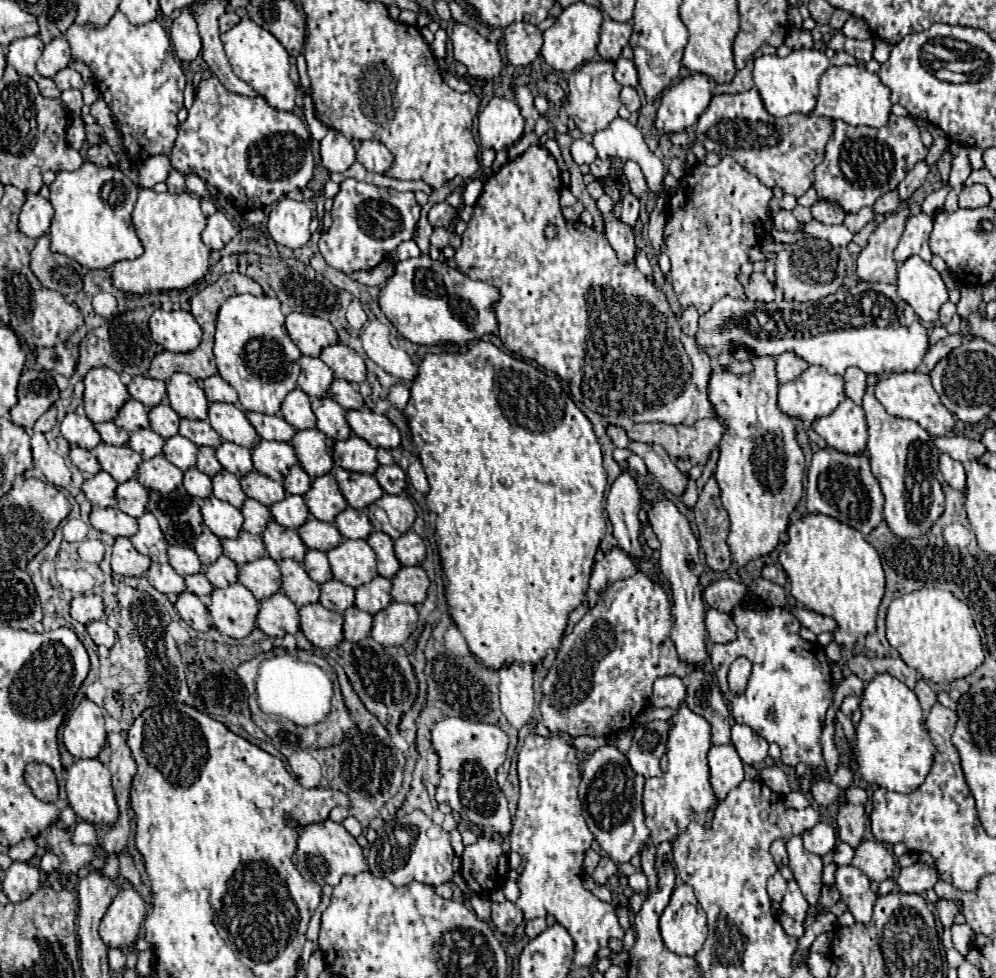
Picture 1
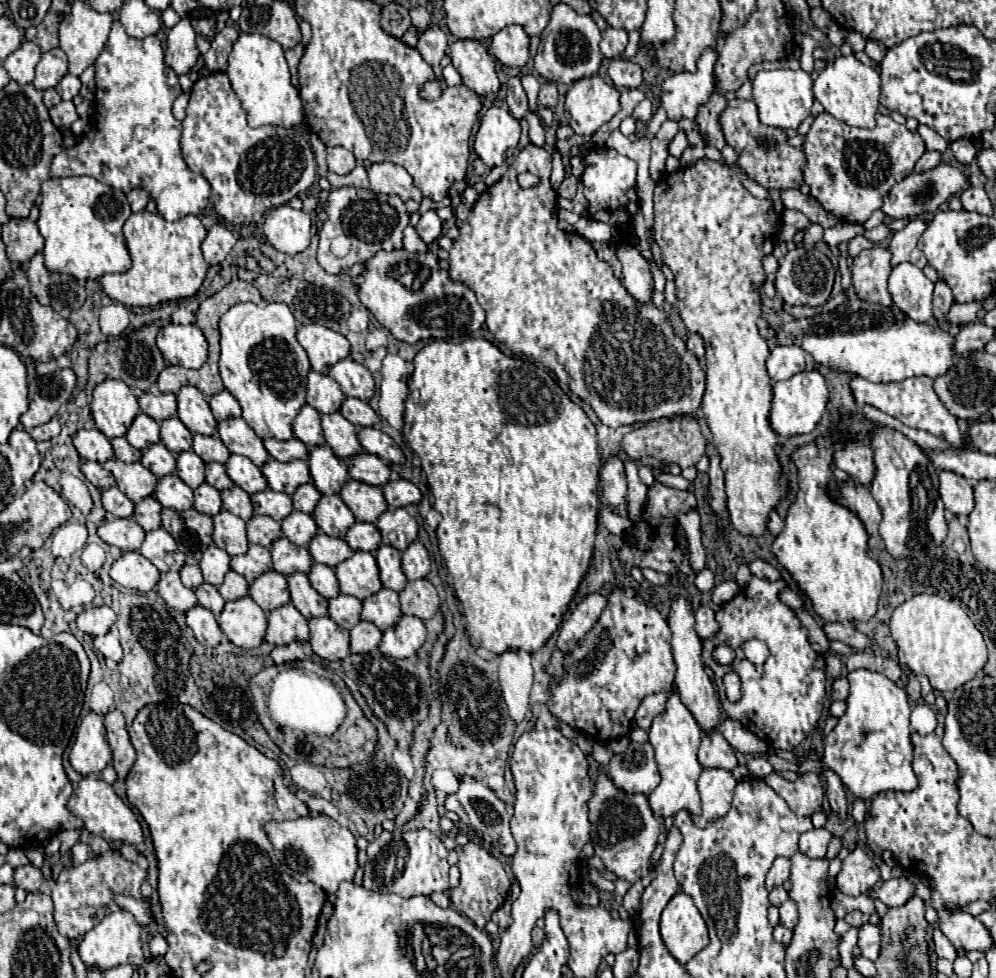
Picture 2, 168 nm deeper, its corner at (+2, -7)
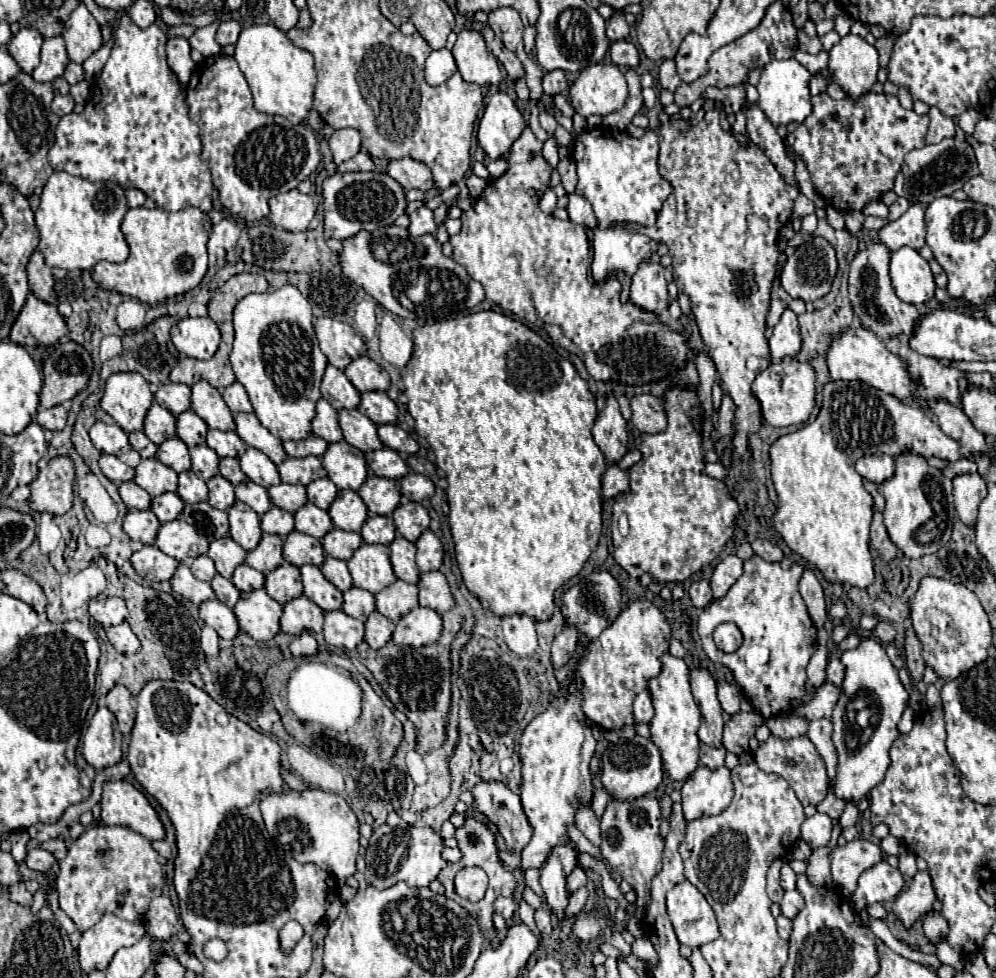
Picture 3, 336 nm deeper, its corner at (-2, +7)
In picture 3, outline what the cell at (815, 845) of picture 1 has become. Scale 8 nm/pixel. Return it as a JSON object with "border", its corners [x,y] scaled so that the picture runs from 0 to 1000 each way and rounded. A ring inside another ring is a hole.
{"border":[[[818,831],[816,835],[810,835],[804,844],[804,858],[814,866],[826,866],[832,862],[834,858],[834,850],[836,850],[836,837],[828,831]]]}

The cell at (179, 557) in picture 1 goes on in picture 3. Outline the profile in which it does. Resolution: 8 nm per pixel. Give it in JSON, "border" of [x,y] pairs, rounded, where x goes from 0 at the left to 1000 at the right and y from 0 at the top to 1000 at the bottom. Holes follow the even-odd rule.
{"border":[[[202,567],[202,570],[196,570],[194,576],[192,576],[192,586],[202,592],[202,594],[212,594],[216,590],[216,578],[214,574],[208,570],[208,567]]]}

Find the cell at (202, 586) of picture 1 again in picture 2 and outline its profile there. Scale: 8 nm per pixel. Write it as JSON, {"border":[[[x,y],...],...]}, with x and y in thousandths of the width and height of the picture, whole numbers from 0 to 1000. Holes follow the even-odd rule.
{"border":[[[204,596],[202,600],[198,600],[196,608],[198,608],[200,619],[204,619],[210,625],[214,625],[216,629],[220,629],[224,625],[224,621],[226,621],[226,612],[220,608],[218,600],[214,600],[210,596]]]}

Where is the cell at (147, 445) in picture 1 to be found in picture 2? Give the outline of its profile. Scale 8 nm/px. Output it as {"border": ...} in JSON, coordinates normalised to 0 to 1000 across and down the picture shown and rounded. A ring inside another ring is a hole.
{"border":[[[166,453],[150,455],[150,457],[144,461],[142,473],[144,473],[156,488],[166,488],[166,486],[174,486],[174,484],[176,484],[176,465],[170,463],[170,459],[166,457]]]}

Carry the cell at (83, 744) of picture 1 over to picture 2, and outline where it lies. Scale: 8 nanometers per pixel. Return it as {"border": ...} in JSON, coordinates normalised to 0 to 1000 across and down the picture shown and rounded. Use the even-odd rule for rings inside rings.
{"border":[[[89,729],[81,737],[77,756],[69,770],[69,778],[73,786],[83,794],[99,792],[107,782],[113,780],[113,772],[105,756],[105,743],[101,731]]]}

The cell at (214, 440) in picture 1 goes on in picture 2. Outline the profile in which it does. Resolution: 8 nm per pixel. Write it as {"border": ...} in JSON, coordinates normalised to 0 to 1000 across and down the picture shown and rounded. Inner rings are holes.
{"border":[[[196,445],[194,447],[194,461],[206,471],[206,473],[212,473],[212,471],[218,471],[218,473],[228,473],[230,469],[230,459],[224,455],[224,451],[218,447],[218,445]]]}

